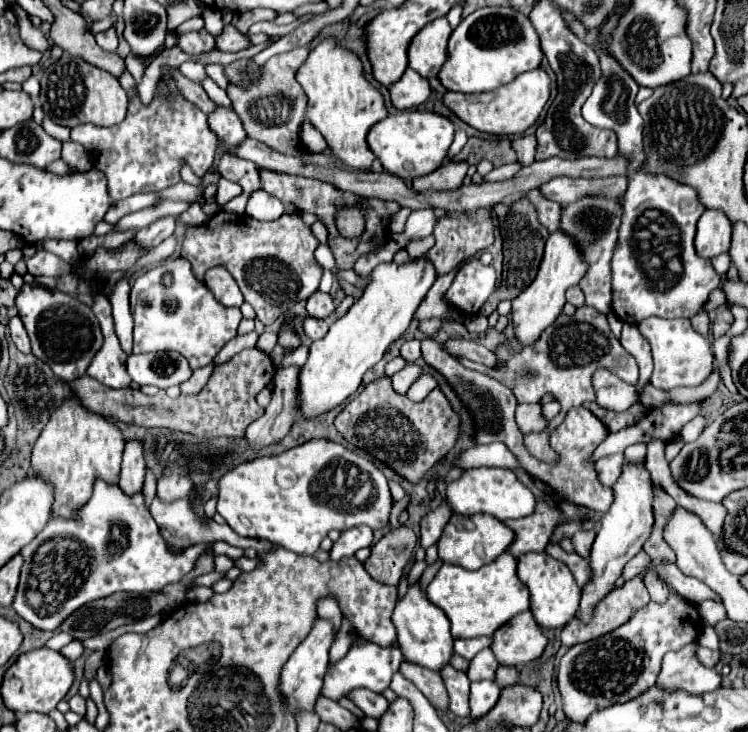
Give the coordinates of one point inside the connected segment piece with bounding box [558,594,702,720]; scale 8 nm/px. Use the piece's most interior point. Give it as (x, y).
(614, 668)

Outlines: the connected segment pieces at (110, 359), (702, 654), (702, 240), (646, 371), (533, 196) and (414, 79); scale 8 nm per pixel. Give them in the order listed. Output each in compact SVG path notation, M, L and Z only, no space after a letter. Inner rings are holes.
M96 296L96 306L92 306L96 318L100 320L100 328L102 328L102 334L104 334L104 344L102 348L98 350L98 356L94 356L90 368L88 368L88 374L94 376L98 382L102 382L104 386L110 386L110 388L128 388L130 386L130 376L126 372L126 352L120 348L120 342L116 338L116 332L114 332L114 320L112 320L112 308L110 306L98 306L98 296Z
M698 648L698 658L702 660L702 664L706 664L706 666L716 666L718 662L720 662L720 652L716 650L716 652L712 652L712 650L708 650L708 648Z
M706 210L700 216L696 228L696 238L694 238L696 254L702 258L714 258L718 254L728 252L730 234L732 234L732 224L726 218L726 214L718 210Z
M624 324L622 328L622 336L620 336L620 344L626 348L626 352L630 352L638 366L640 366L640 380L636 384L638 392L644 388L644 384L648 384L650 374L652 374L652 354L650 354L650 344L648 340L640 334L636 324Z
M530 190L528 198L532 200L532 204L538 208L538 218L542 220L542 224L550 230L556 232L558 230L558 216L562 212L560 204L554 204L550 200L546 200L538 190Z
M408 68L404 76L394 82L390 88L390 98L394 108L398 110L408 110L418 104L422 104L430 96L430 84L426 78L422 78L418 72Z

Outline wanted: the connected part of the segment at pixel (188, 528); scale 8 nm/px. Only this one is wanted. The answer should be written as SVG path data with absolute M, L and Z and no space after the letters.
M154 498L152 506L150 506L150 514L152 514L152 518L156 520L156 524L158 524L158 528L160 528L160 534L162 534L162 538L166 540L166 544L168 544L168 548L170 548L172 552L182 552L184 548L194 546L194 544L200 544L200 542L212 544L214 540L224 540L224 542L228 542L228 544L232 544L232 546L240 546L240 548L254 548L256 552L274 552L274 550L280 548L278 544L274 544L274 542L270 542L270 540L238 536L228 524L220 526L220 524L216 524L214 520L210 520L210 522L198 520L198 516L194 516L194 512L192 512L192 508L190 508L190 504L188 504L186 498L176 500L174 504L162 504L158 498Z

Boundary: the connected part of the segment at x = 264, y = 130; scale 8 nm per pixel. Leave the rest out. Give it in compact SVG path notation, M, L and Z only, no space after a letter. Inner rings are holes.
M294 48L290 52L272 56L264 66L262 66L262 76L256 84L250 86L236 86L236 84L228 84L226 94L232 100L232 108L236 110L238 118L242 120L244 132L250 138L256 138L260 142L264 142L266 146L274 148L280 154L288 154L288 156L296 156L300 158L306 166L312 164L316 168L334 168L336 166L336 158L322 152L322 154L312 154L308 150L300 150L300 126L304 122L304 112L306 112L306 94L302 92L302 86L298 84L294 72L298 70L298 66L304 64L306 60L306 52L308 48Z

